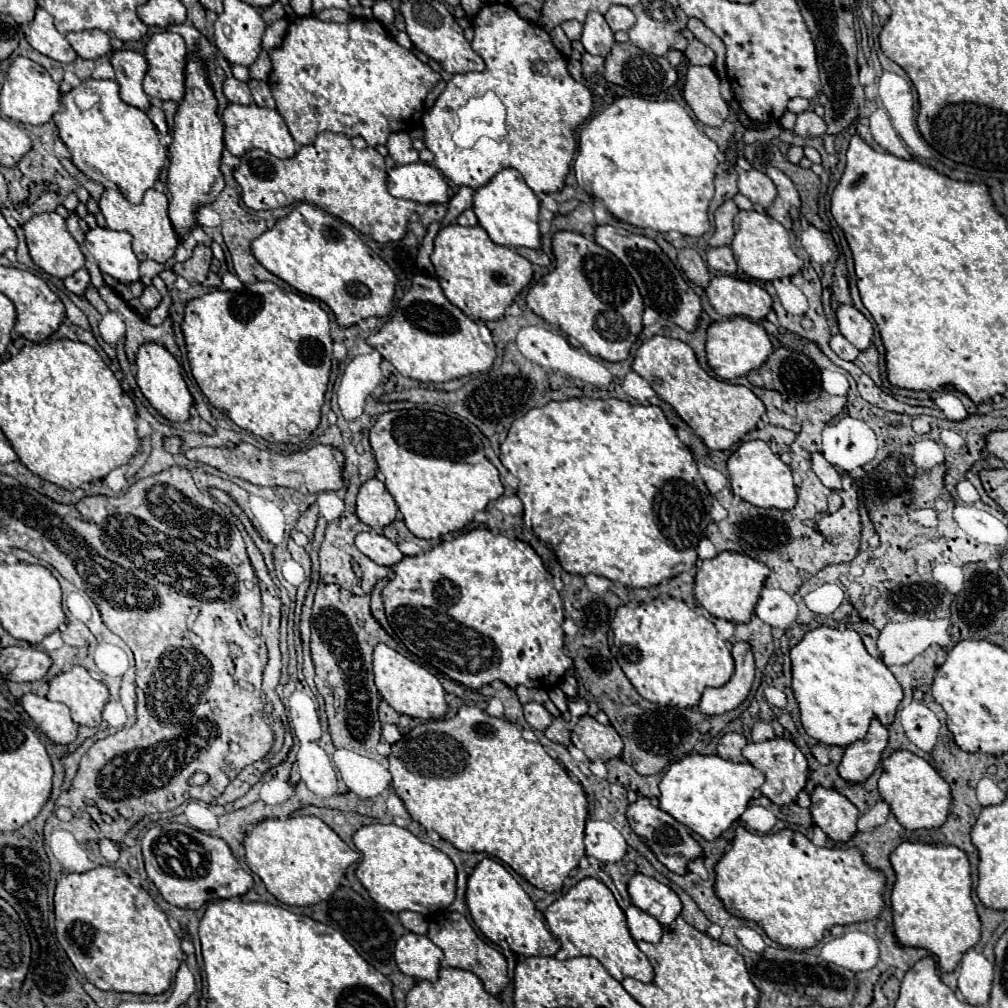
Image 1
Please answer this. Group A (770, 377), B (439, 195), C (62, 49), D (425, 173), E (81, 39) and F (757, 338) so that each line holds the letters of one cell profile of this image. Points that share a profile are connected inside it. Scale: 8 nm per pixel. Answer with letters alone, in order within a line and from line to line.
A
B D
C
E
F

